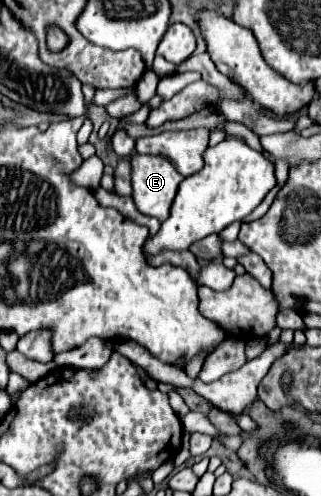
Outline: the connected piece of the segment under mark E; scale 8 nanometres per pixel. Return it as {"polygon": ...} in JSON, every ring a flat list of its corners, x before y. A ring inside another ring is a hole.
{"polygon":[[134,155,132,163,132,199,140,213,156,217,158,221,168,219,168,209,174,201,182,175,164,157]]}

